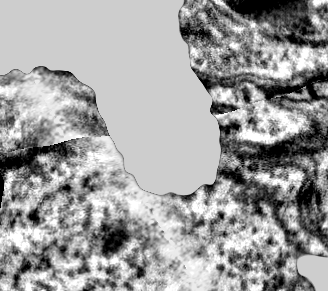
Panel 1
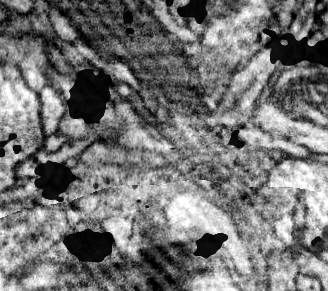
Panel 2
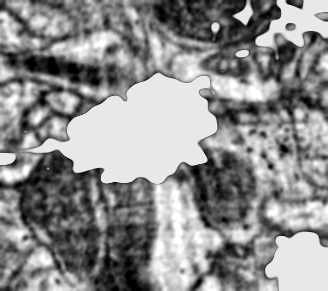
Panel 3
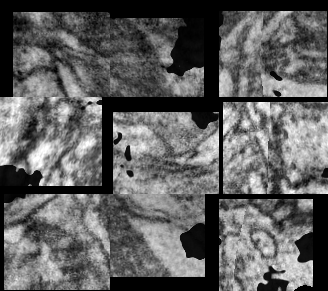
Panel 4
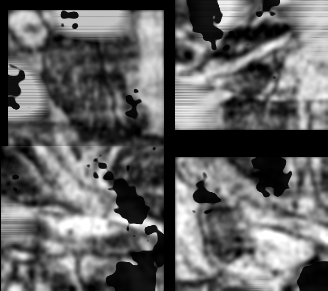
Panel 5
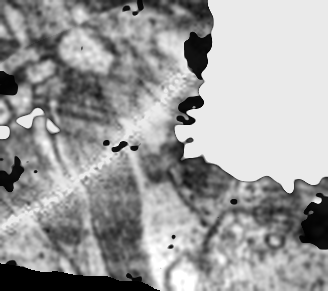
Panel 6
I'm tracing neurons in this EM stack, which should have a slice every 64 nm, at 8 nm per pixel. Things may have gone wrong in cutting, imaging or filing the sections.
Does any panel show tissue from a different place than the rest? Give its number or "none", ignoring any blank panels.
1

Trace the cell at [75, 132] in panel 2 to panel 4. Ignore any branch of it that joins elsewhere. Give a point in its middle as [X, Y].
[66, 112]

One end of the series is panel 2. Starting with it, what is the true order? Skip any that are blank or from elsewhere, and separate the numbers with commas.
2, 4, 6, 3, 5

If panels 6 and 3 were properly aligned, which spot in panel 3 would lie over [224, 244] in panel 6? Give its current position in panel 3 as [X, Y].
[256, 272]

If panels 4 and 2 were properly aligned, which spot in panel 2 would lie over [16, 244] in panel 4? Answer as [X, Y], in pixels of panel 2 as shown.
[41, 235]

